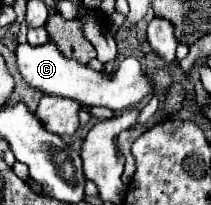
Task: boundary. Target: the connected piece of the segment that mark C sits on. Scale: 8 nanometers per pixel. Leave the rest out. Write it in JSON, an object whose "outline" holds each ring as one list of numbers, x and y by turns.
{"outline":[[48,41,46,45,40,45,40,47,32,47,26,43,18,45,16,47,16,67,22,75,22,81,28,87,32,87,44,95,60,95,60,97,76,99,86,107,102,105,102,107,110,107,110,109,128,109,128,107,138,105,146,95,156,93,154,83,160,89,164,89,170,83,170,71,166,71,166,69,158,69,154,79,144,77,140,71,140,63,134,57,122,59,116,75,114,73,112,75,96,73,88,65,80,65,78,61,64,57,54,41]]}

